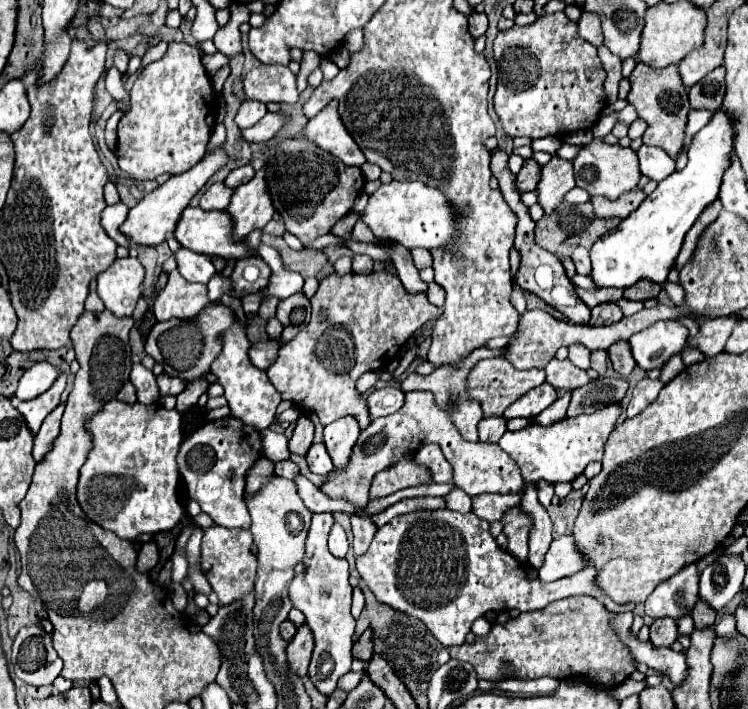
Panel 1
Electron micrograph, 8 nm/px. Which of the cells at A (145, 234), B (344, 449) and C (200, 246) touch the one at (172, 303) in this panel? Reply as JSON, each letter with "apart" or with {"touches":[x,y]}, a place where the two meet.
{"A":"apart","B":"apart","C":"apart"}

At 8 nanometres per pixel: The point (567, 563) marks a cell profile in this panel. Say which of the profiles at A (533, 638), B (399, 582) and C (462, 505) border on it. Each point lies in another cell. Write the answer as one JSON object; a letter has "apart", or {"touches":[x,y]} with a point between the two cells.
{"A":"apart","B":{"touches":[560,577]},"C":"apart"}

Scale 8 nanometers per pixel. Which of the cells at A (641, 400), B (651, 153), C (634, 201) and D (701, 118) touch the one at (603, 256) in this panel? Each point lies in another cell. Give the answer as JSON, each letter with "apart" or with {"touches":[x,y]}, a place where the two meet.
{"A":"apart","B":{"touches":[667,176]},"C":{"touches":[634,209]},"D":{"touches":[703,126]}}

